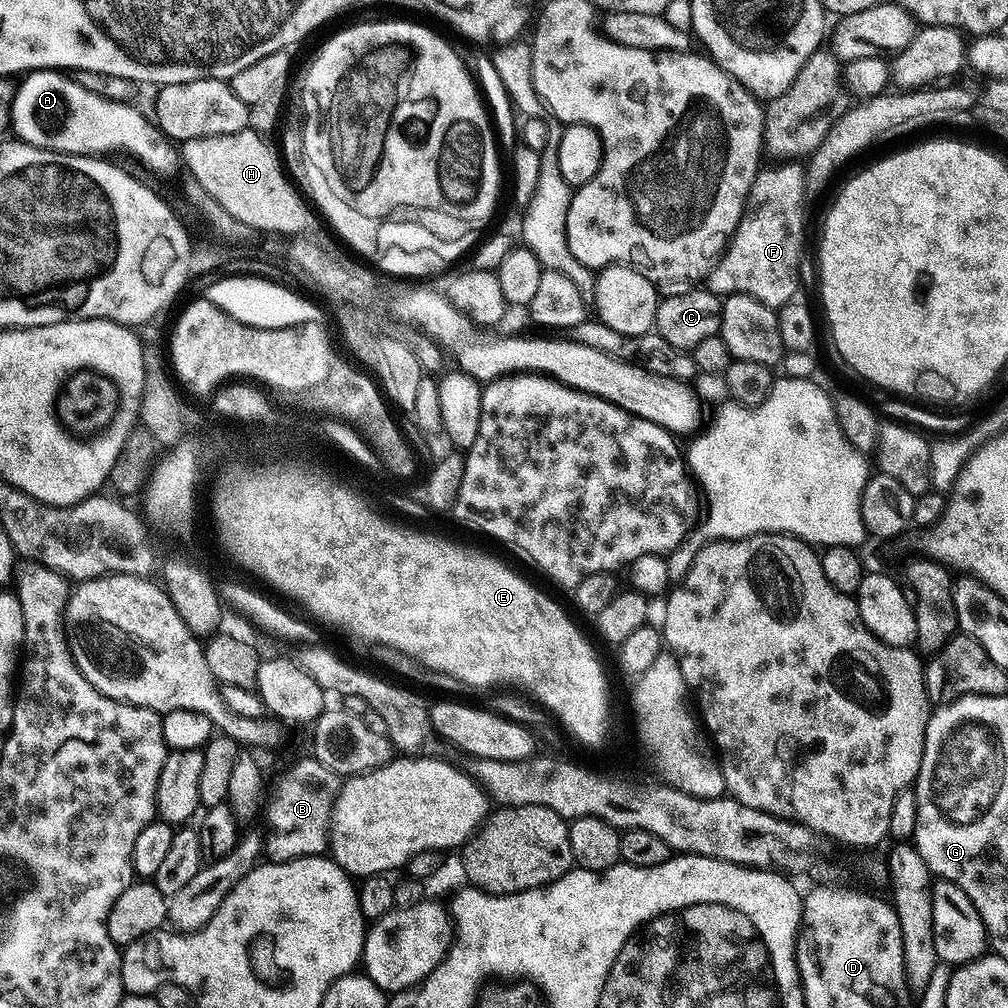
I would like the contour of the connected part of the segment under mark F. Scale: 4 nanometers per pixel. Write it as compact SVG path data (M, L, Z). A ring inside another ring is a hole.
M776 162L773 168L761 167L752 183L752 193L744 209L736 232L729 239L720 261L708 275L707 291L715 292L721 298L749 296L762 302L767 308L779 310L784 304L797 299L800 288L800 259L804 256L804 199L810 193L808 174L800 162Z

